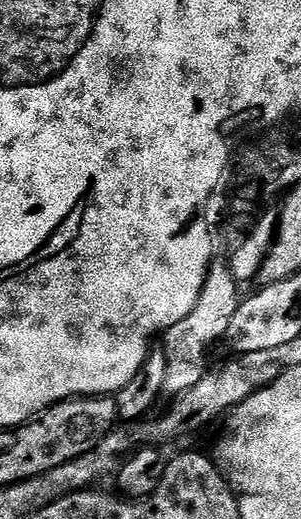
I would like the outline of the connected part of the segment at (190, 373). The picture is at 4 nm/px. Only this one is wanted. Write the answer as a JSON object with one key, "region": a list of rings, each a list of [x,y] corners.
{"region":[[[217,260],[210,266],[207,280],[203,284],[203,292],[199,292],[199,300],[195,308],[191,308],[191,316],[187,316],[175,324],[163,336],[163,349],[167,356],[167,380],[163,380],[162,395],[166,399],[178,398],[187,388],[199,384],[205,373],[211,369],[209,353],[217,341],[224,339],[231,328],[231,316],[235,316],[237,303],[241,301],[242,291],[237,291],[239,282],[233,277],[228,261]]]}

